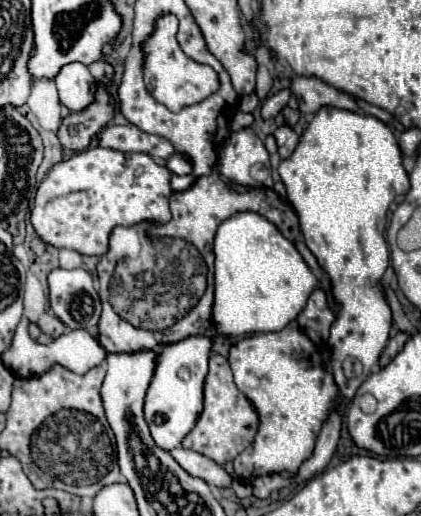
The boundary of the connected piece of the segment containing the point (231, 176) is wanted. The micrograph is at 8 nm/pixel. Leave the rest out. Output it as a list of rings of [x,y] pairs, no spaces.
[[[250,128],[232,132],[218,156],[218,172],[234,184],[252,186],[252,188],[260,188],[260,186],[270,188],[272,186],[270,176],[264,182],[258,182],[250,176],[250,168],[254,164],[262,164],[270,168],[270,158],[264,148],[264,142]]]

